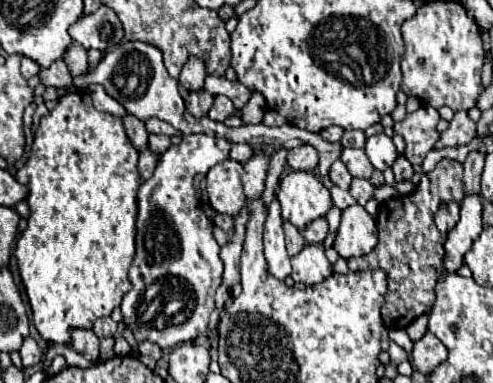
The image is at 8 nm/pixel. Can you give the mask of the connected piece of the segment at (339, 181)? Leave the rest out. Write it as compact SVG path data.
M337 159L337 161L331 165L329 177L331 177L331 181L333 181L337 187L341 187L341 189L349 189L349 185L351 185L351 175L349 175L349 171L347 171L347 167L343 165L341 159Z

